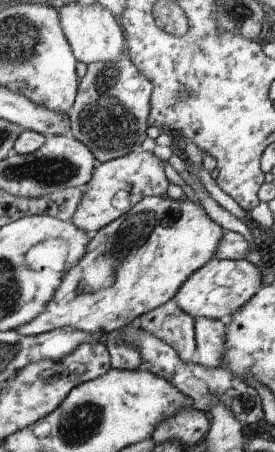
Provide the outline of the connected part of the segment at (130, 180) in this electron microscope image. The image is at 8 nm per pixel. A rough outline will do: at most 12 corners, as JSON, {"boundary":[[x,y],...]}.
{"boundary":[[164,162],[99,163],[72,221],[88,234],[168,193]]}

